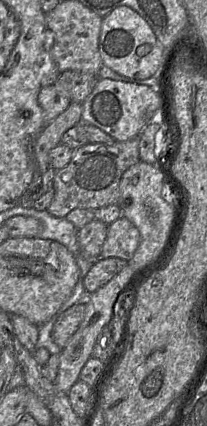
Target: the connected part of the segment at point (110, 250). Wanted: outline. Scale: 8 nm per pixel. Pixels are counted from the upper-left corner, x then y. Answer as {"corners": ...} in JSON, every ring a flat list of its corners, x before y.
{"corners":[[121,216,108,225,101,258,120,258,129,261,140,244,140,233,126,217]]}

